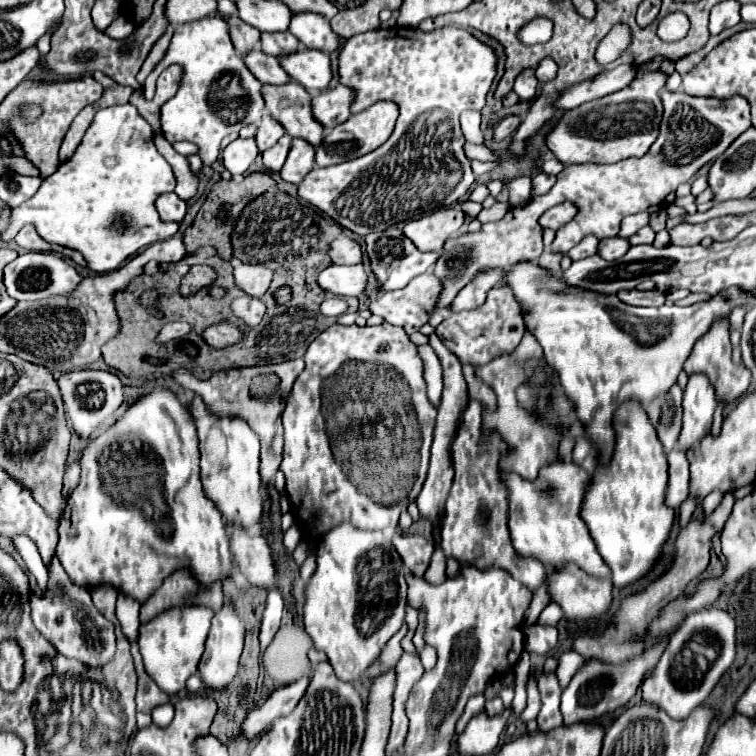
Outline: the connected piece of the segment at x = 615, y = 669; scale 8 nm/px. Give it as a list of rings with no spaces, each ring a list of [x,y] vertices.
[[[655,640],[641,656],[629,658],[621,664],[611,664],[611,662],[603,662],[603,660],[587,660],[577,674],[571,678],[569,686],[563,690],[561,694],[561,714],[565,724],[575,724],[575,722],[583,722],[583,720],[591,720],[591,718],[599,718],[603,714],[609,714],[613,710],[617,710],[619,706],[627,704],[641,680],[653,670],[653,664],[657,664],[657,660],[661,658],[661,652],[665,652],[667,648],[667,640]]]

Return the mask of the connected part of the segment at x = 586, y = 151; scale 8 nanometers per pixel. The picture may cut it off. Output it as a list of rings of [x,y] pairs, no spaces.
[[[637,72],[635,80],[609,96],[585,102],[573,110],[565,110],[545,142],[555,158],[563,164],[613,164],[623,158],[643,156],[659,136],[663,104],[659,90],[667,78],[657,72]]]

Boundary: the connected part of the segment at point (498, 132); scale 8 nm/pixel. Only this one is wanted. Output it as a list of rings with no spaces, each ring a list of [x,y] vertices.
[[[515,115],[505,116],[496,126],[493,128],[493,140],[495,142],[501,142],[505,140],[507,136],[511,136],[515,131],[515,128],[521,124],[521,118]]]

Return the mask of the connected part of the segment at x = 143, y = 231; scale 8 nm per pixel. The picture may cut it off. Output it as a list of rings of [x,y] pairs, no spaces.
[[[133,104],[101,108],[97,110],[75,154],[63,164],[59,164],[55,174],[43,180],[41,188],[29,202],[23,202],[21,206],[13,208],[11,226],[7,232],[3,232],[3,238],[11,240],[21,230],[21,226],[33,224],[43,240],[79,250],[93,272],[97,274],[113,272],[143,246],[167,240],[179,230],[179,222],[161,220],[153,206],[157,194],[173,190],[175,190],[175,176],[169,168],[169,162],[157,152],[153,144],[153,130],[145,122],[145,118],[137,112],[137,108],[133,108]]]

